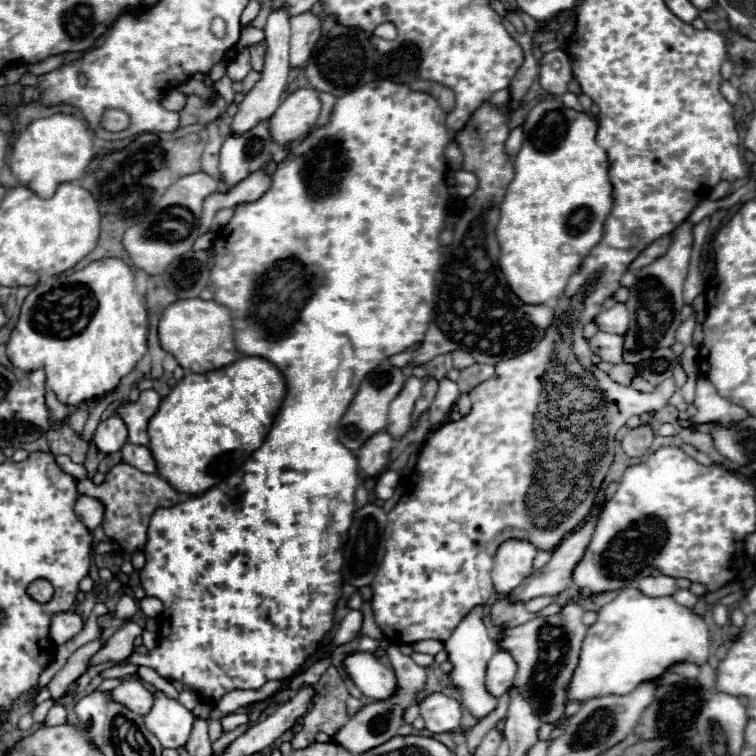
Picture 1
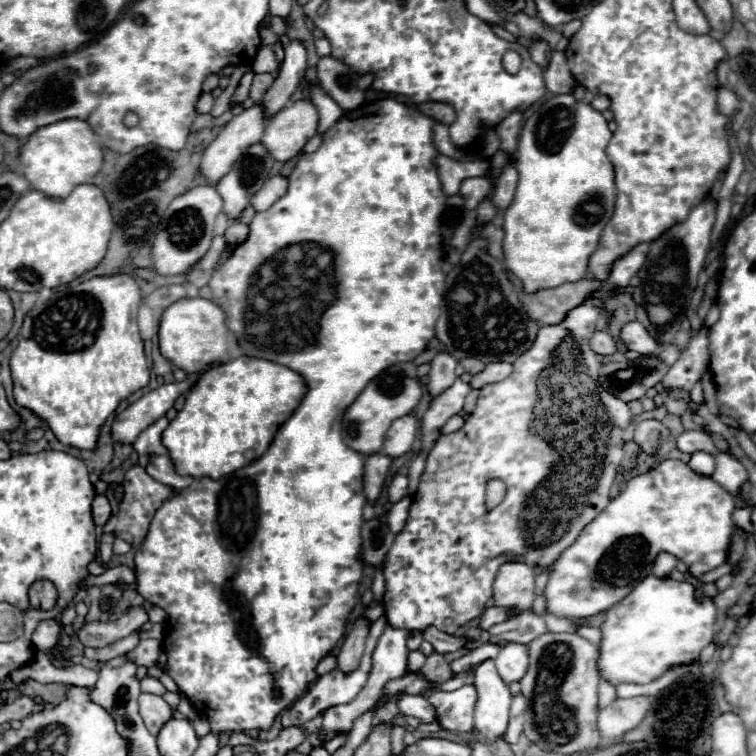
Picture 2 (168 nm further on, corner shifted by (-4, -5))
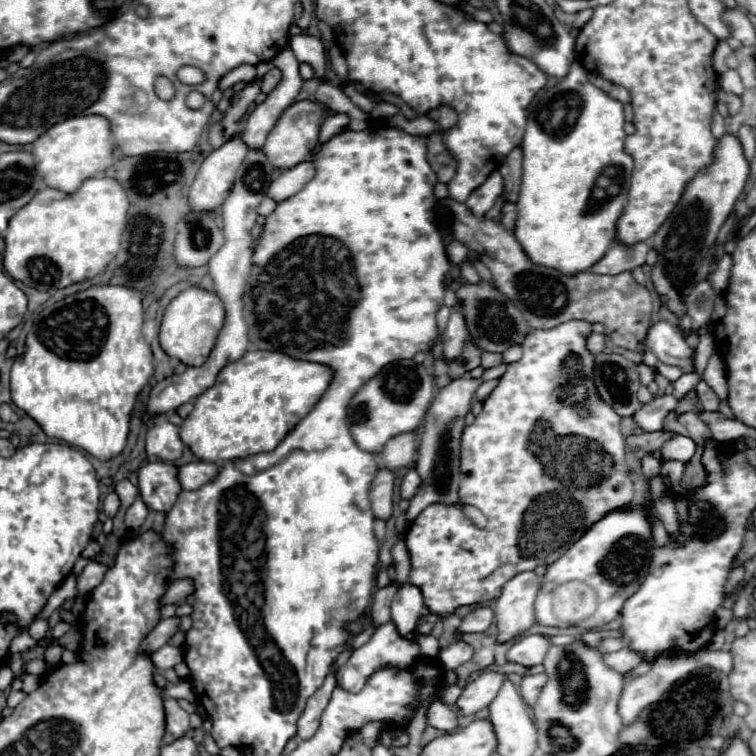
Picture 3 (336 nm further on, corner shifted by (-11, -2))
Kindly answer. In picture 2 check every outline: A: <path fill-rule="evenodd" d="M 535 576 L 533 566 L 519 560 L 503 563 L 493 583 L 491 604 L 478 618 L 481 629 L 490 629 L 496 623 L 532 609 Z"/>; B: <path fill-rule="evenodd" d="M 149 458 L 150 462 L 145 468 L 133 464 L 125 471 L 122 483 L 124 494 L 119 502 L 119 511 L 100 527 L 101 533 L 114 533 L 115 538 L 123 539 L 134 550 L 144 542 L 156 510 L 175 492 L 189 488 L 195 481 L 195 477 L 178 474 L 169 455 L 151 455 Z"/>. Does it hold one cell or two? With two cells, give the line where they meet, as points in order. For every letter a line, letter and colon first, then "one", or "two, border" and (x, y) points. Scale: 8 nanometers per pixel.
A: two, border (491, 604), (505, 607), (512, 616)
B: two, border (145, 467), (145, 470), (152, 477), (167, 484), (175, 491)

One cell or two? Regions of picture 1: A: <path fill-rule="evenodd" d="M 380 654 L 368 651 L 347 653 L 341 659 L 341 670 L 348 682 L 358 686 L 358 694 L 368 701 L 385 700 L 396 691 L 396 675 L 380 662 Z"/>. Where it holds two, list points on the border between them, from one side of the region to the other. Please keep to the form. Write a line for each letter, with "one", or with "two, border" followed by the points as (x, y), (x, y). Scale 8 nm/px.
A: one

